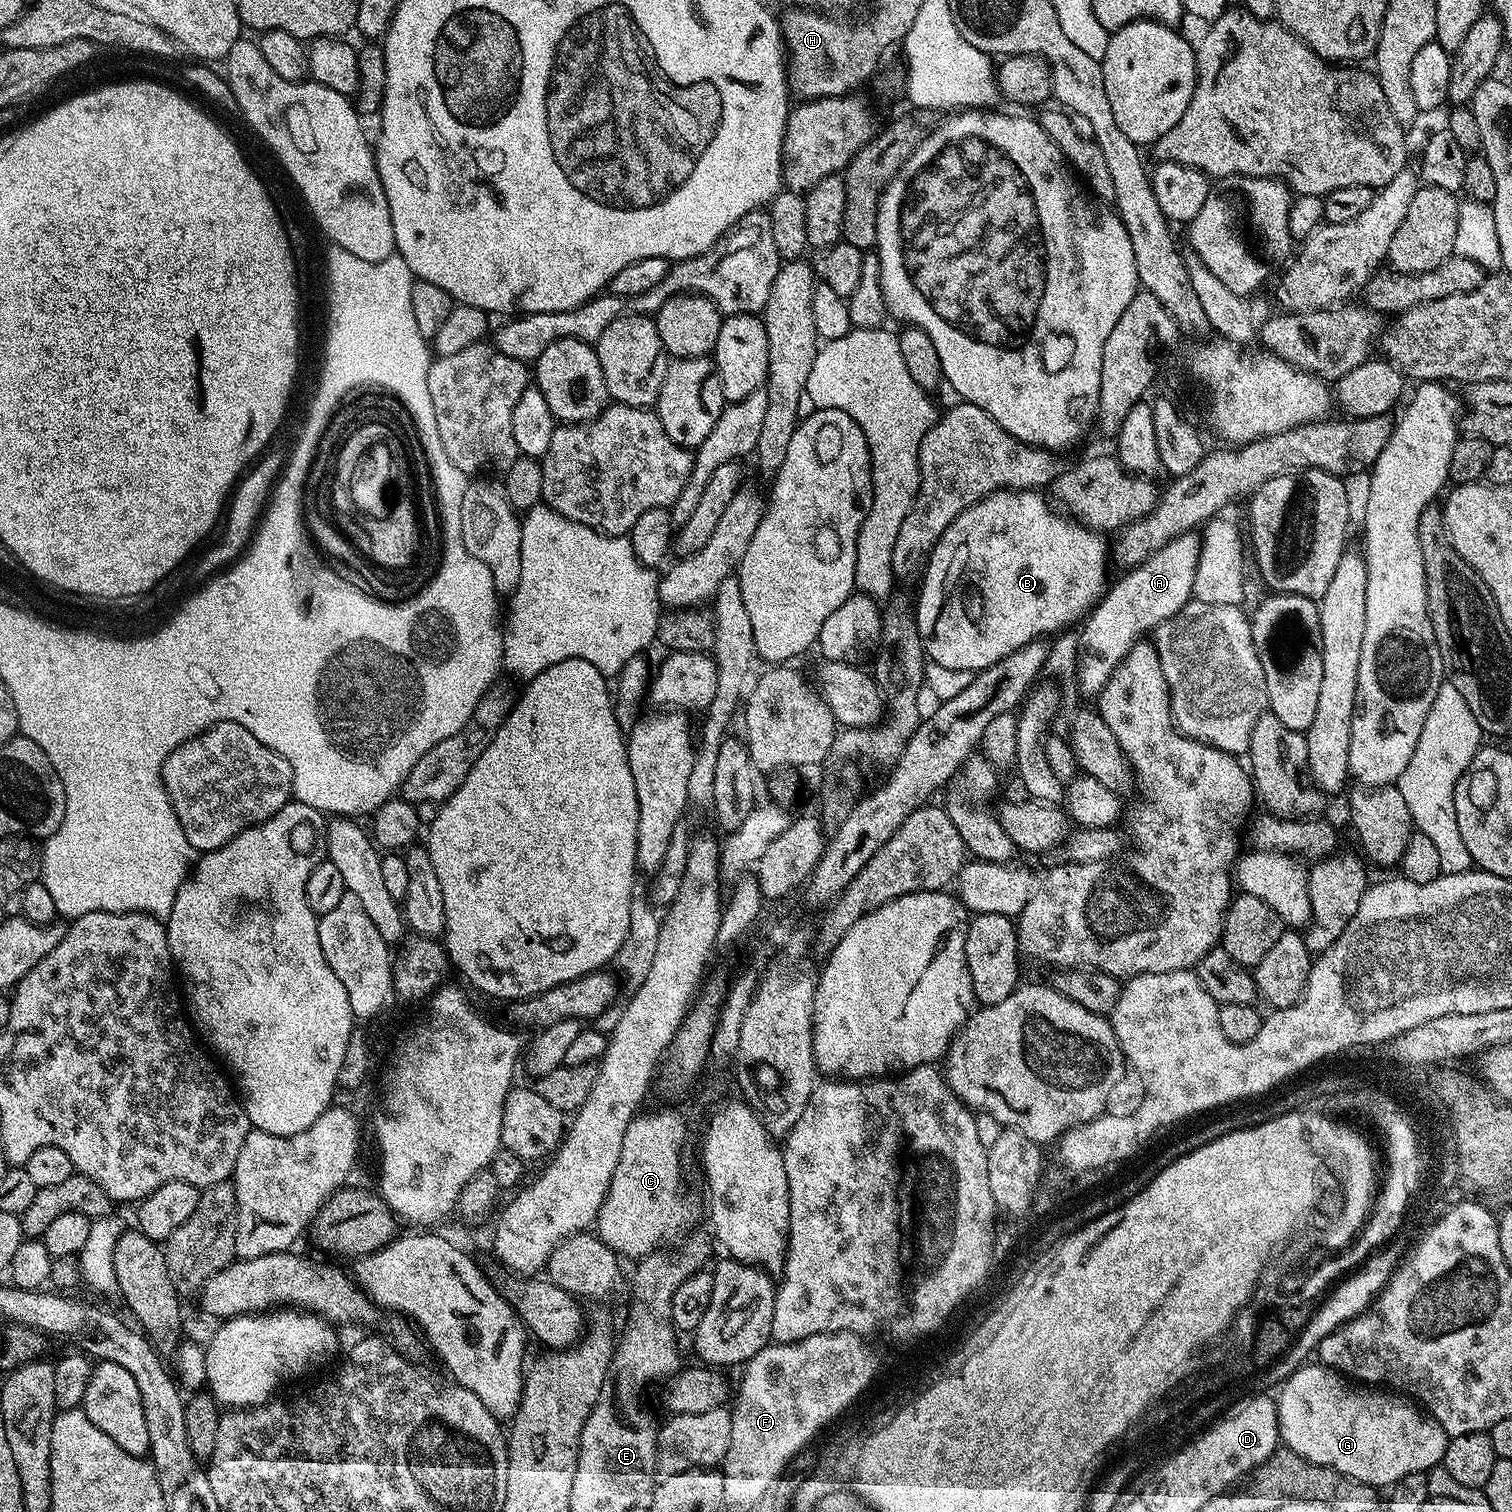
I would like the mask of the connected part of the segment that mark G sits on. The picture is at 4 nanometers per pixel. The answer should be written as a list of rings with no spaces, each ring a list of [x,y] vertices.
[[[1308,1362],[1297,1369],[1279,1385],[1279,1392],[1280,1396],[1277,1395],[1275,1401],[1283,1447],[1297,1452],[1310,1462],[1330,1466],[1355,1480],[1377,1486],[1391,1486],[1398,1482],[1398,1478],[1406,1478],[1406,1474],[1437,1467],[1446,1454],[1449,1436],[1436,1420],[1426,1418],[1425,1413],[1407,1395],[1393,1394],[1376,1386],[1353,1382],[1336,1369],[1326,1368],[1319,1362]]]

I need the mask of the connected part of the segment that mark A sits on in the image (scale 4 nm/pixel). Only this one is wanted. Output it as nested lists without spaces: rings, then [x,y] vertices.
[[[1195,531],[1187,532],[1181,536],[1175,536],[1162,550],[1150,554],[1146,562],[1142,562],[1137,568],[1129,569],[1123,573],[1120,581],[1113,583],[1096,607],[1088,613],[1079,629],[1080,645],[1077,652],[1076,673],[1074,682],[1078,684],[1079,692],[1086,698],[1099,697],[1106,682],[1112,677],[1114,670],[1124,661],[1135,644],[1141,639],[1143,632],[1151,633],[1159,624],[1167,624],[1170,618],[1178,614],[1178,610],[1187,608],[1193,599],[1195,590],[1195,574],[1199,566],[1201,537]]]

